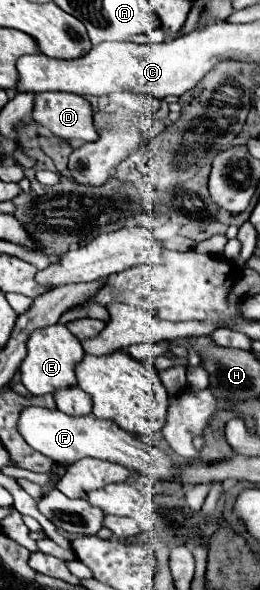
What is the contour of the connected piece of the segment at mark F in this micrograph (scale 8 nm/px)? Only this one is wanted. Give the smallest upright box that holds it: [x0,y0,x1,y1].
[17,406,175,480]

